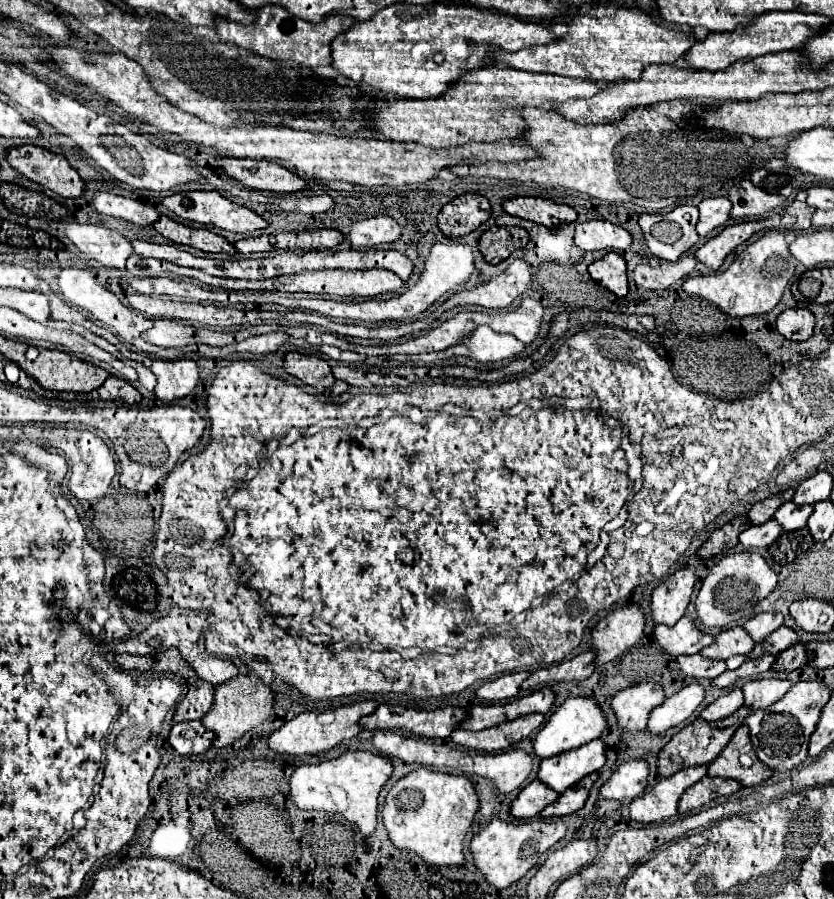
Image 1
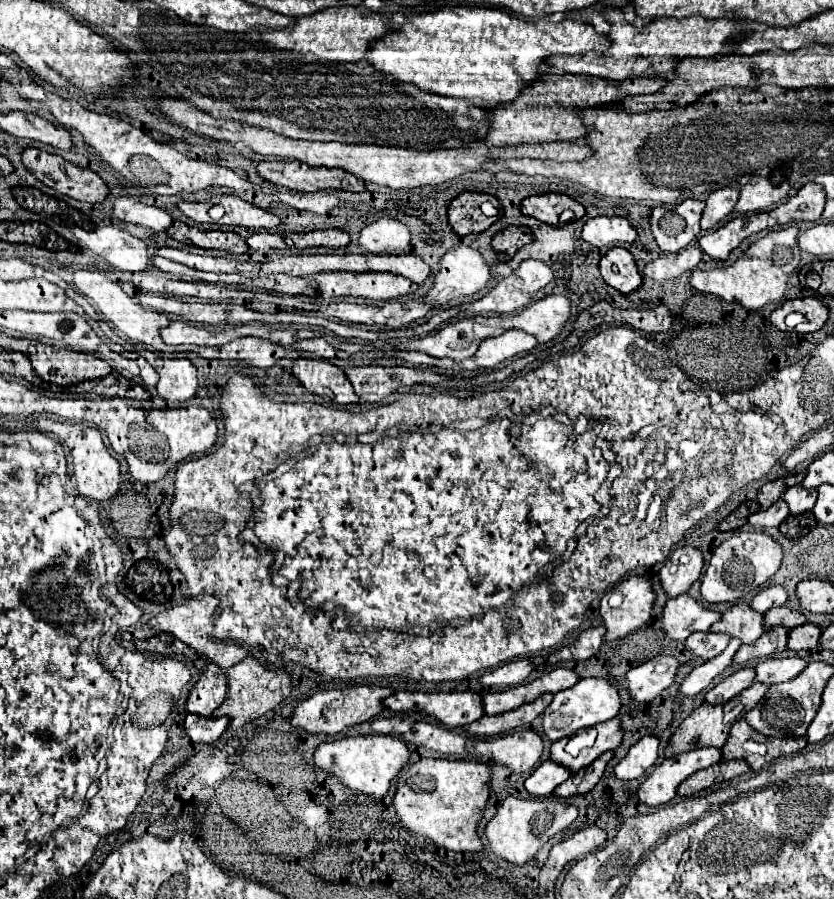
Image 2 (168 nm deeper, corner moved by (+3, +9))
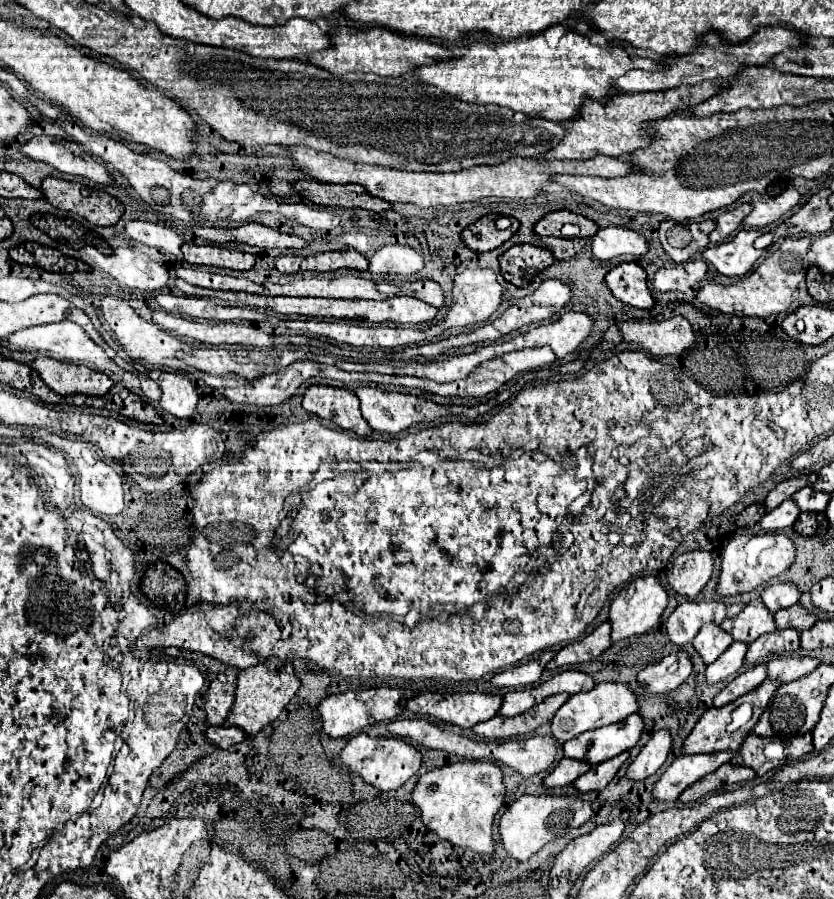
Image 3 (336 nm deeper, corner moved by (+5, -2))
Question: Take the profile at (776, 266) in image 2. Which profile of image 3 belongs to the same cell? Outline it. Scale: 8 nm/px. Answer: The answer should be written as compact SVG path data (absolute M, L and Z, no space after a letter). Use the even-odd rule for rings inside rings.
M786 238L770 258L766 258L756 270L746 274L740 282L730 286L718 282L704 284L702 290L698 290L698 300L714 310L720 310L724 314L734 314L734 316L768 318L770 314L786 314L792 304L792 294L806 278L810 266L808 264L810 244L812 244L810 238Z

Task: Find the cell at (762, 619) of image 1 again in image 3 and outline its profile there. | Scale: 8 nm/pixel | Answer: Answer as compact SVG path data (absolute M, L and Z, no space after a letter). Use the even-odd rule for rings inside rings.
M782 582L782 584L774 584L774 586L768 586L764 592L762 592L762 600L766 604L768 610L772 612L778 612L782 608L788 608L792 604L796 604L800 600L802 592L796 584L792 582Z

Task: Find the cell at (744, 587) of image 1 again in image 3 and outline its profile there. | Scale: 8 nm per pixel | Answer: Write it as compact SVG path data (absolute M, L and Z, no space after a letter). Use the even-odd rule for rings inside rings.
M774 532L774 534L760 534L760 536L768 536L768 538L756 538L756 536L734 536L722 554L722 570L720 570L720 580L716 586L716 592L720 596L736 596L740 592L750 592L756 586L764 584L766 580L778 576L780 572L784 572L786 568L790 568L790 564L796 558L796 546L794 542L782 534L782 532Z

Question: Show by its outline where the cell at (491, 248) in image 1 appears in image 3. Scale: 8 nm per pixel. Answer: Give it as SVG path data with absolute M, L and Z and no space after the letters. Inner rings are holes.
M520 244L520 246L512 246L506 254L502 254L500 272L506 282L522 288L528 282L520 278L520 270L526 270L530 278L534 278L534 274L552 266L552 262L554 262L554 256L550 250L538 248L532 244Z

